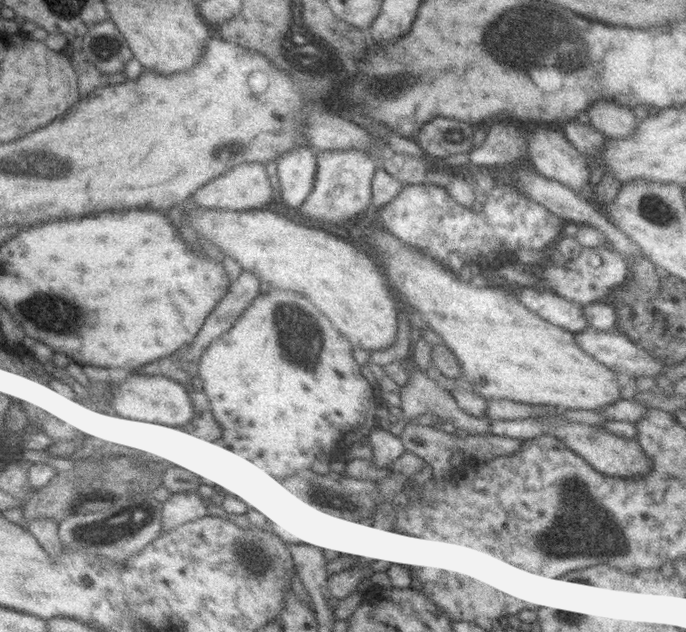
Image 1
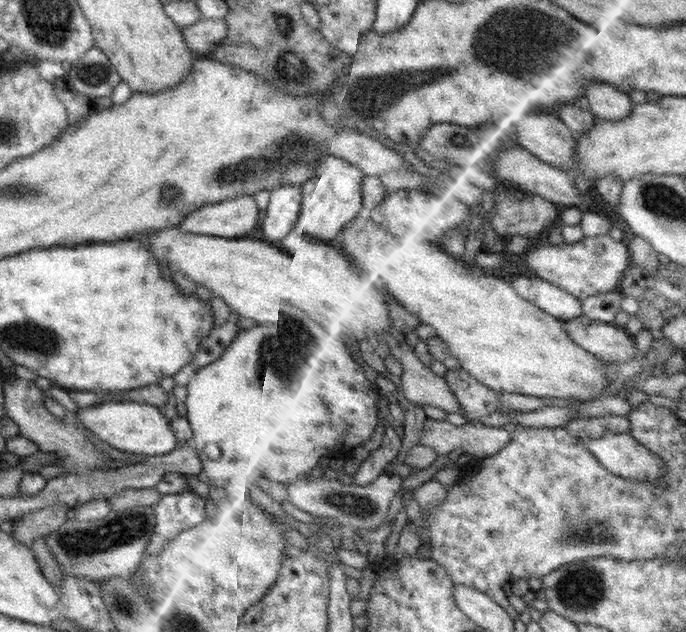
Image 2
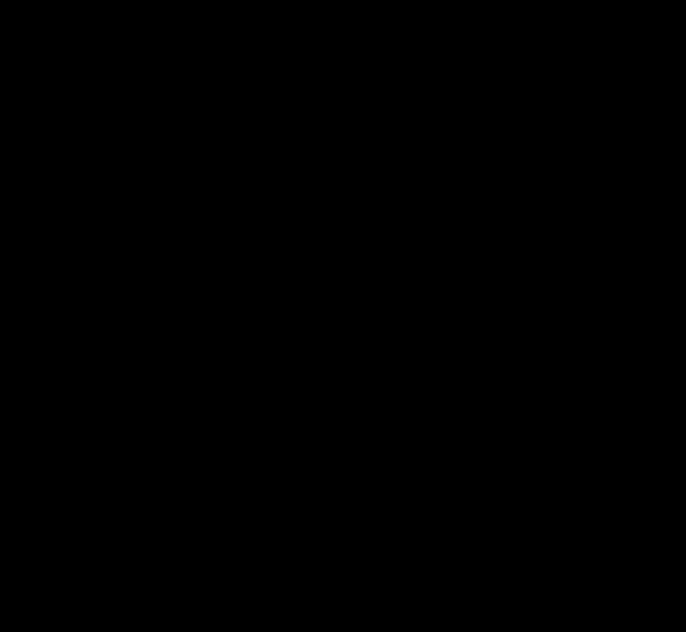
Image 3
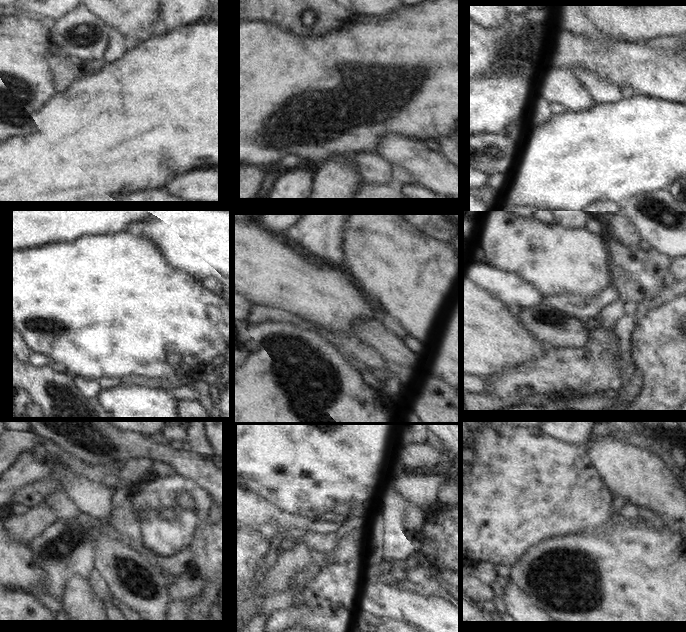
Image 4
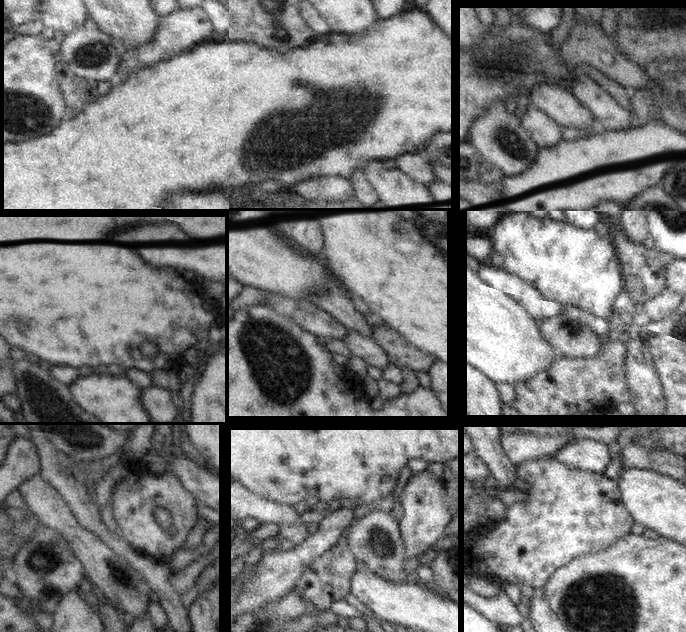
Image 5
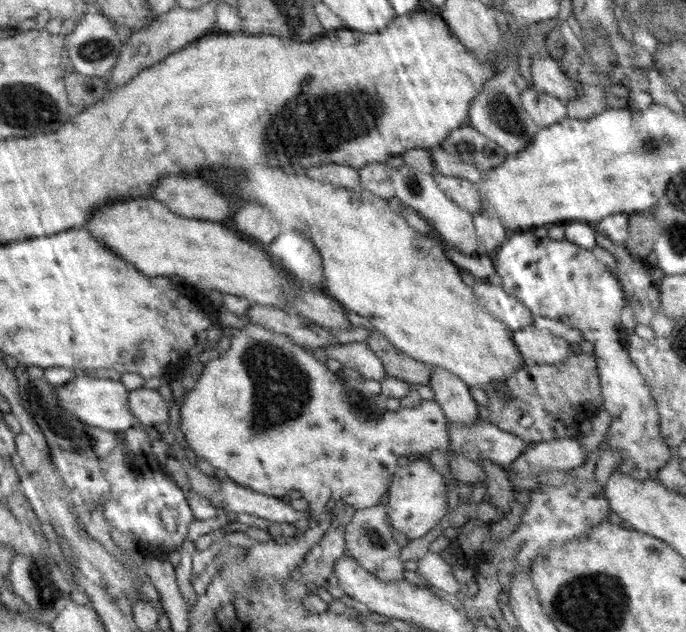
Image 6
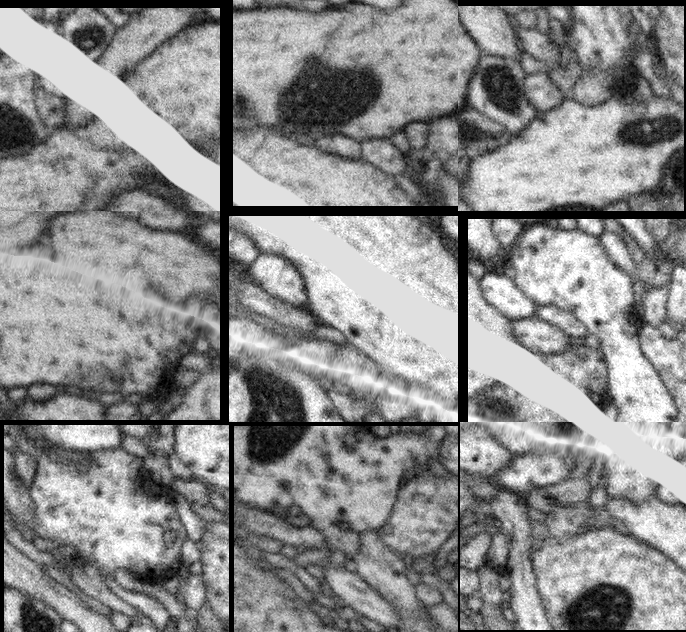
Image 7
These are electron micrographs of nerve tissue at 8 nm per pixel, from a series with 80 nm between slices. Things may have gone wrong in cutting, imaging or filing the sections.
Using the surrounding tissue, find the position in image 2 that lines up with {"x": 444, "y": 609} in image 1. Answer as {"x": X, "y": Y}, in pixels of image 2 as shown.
{"x": 454, "y": 580}

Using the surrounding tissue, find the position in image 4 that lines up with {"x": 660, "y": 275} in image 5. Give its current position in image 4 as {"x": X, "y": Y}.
{"x": 654, "y": 272}

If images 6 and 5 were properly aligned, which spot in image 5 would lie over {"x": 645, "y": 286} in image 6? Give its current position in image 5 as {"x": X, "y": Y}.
{"x": 644, "y": 268}

